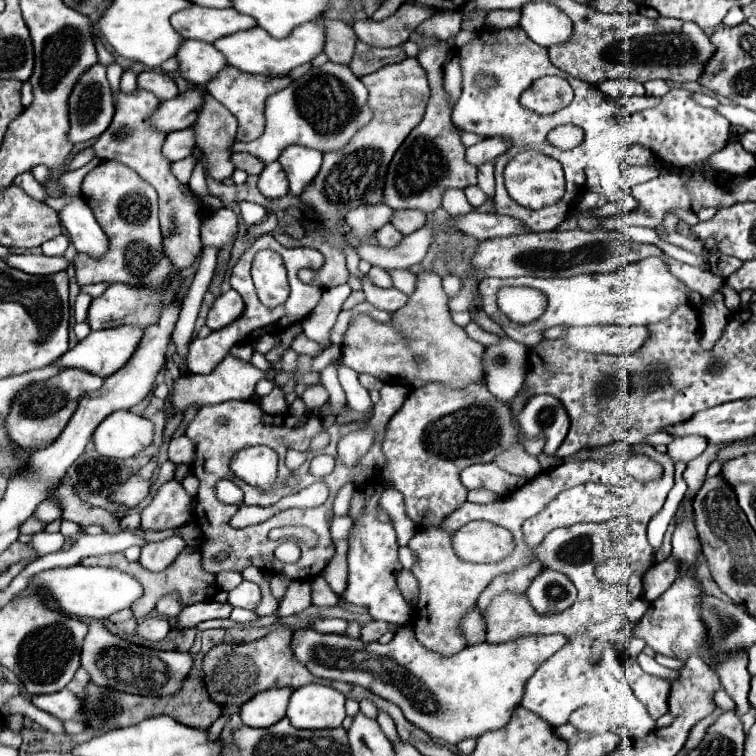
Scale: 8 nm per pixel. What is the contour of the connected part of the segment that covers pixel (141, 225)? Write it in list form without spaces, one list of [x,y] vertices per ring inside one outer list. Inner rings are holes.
[[[110,160],[102,162],[86,174],[82,182],[82,196],[92,208],[100,228],[108,236],[108,252],[100,260],[78,252],[72,262],[76,270],[76,282],[80,286],[120,282],[152,290],[164,290],[178,270],[174,268],[174,264],[170,264],[168,256],[164,256],[156,190],[132,168]]]

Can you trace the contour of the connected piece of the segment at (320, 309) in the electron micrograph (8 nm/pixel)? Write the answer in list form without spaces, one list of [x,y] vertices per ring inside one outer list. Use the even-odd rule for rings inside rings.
[[[347,283],[334,288],[324,290],[322,300],[318,302],[318,306],[310,312],[310,318],[306,316],[302,320],[304,326],[304,334],[310,340],[316,340],[320,344],[324,344],[326,348],[330,346],[330,328],[336,322],[338,312],[342,310],[344,300],[350,296],[352,289]]]

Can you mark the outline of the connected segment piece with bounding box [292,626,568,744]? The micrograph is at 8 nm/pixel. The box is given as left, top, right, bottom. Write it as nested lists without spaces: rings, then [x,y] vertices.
[[[404,626],[398,628],[390,644],[364,644],[344,634],[320,634],[312,628],[300,628],[292,636],[292,654],[318,678],[360,684],[396,704],[432,740],[458,744],[508,724],[512,710],[522,700],[528,678],[566,642],[564,634],[520,636],[504,644],[466,646],[462,652],[444,658],[428,652],[416,640],[412,628]]]

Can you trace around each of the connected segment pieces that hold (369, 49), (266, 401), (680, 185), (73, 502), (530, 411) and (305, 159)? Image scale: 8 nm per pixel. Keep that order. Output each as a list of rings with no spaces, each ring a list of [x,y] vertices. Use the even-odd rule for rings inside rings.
[[[356,42],[356,52],[354,58],[350,60],[348,68],[356,74],[356,76],[364,76],[370,72],[376,72],[378,68],[392,64],[392,62],[402,62],[406,58],[404,50],[400,46],[396,48],[376,48],[376,46],[368,46],[364,42]]]
[[[276,386],[268,396],[264,396],[260,400],[260,406],[264,412],[268,414],[284,414],[286,412],[286,402],[284,402],[284,394],[282,394],[282,388]]]
[[[664,174],[650,182],[638,184],[632,188],[632,196],[639,201],[634,212],[623,214],[626,226],[614,228],[622,230],[630,226],[646,226],[658,230],[664,224],[664,218],[670,208],[690,208],[692,196],[684,188],[684,180],[676,174]]]
[[[64,478],[64,484],[56,488],[56,496],[60,496],[60,508],[64,508],[64,518],[78,522],[78,524],[102,524],[106,532],[114,534],[120,532],[116,516],[112,516],[104,508],[96,508],[84,500],[80,500],[74,492],[74,486],[68,478]]]
[[[548,394],[528,398],[518,412],[518,422],[526,440],[534,440],[534,436],[544,438],[542,452],[550,456],[564,442],[570,426],[570,418],[564,406]]]
[[[300,144],[288,146],[284,154],[280,154],[278,162],[282,164],[288,180],[290,180],[290,192],[302,194],[304,186],[318,174],[322,164],[322,152],[316,152],[314,148],[304,148]]]

